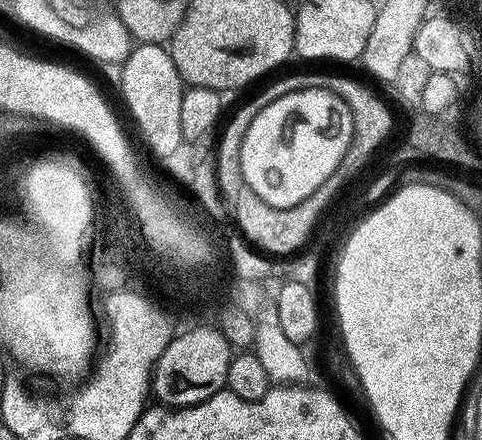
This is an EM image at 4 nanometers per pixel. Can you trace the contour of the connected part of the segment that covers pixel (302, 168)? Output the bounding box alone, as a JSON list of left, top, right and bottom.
[239,88,352,208]

